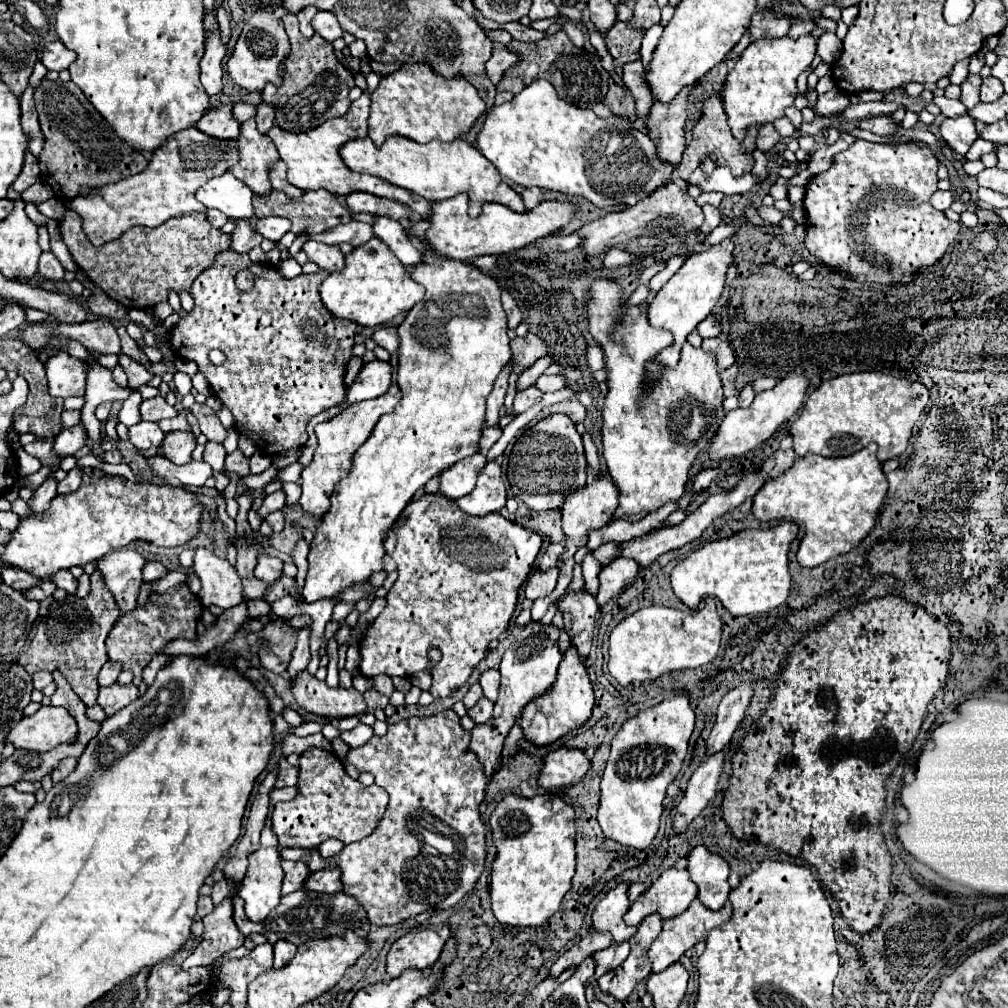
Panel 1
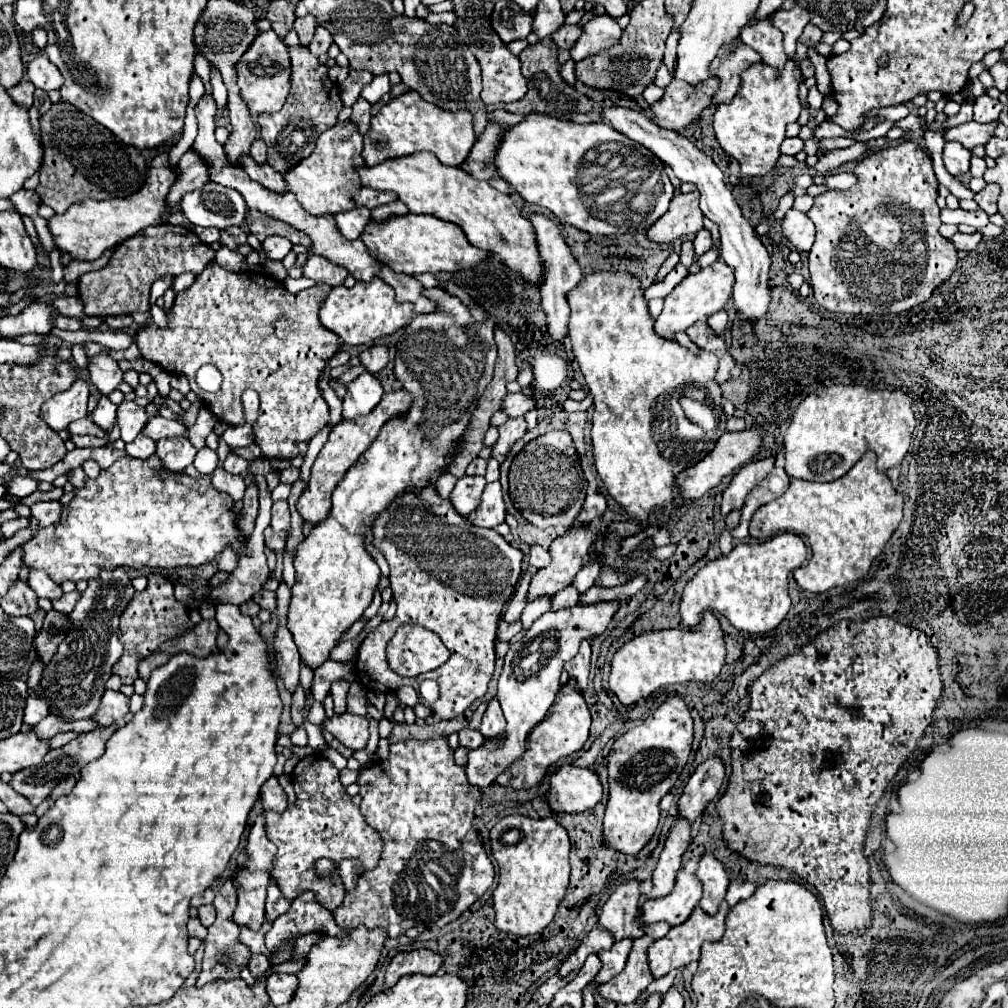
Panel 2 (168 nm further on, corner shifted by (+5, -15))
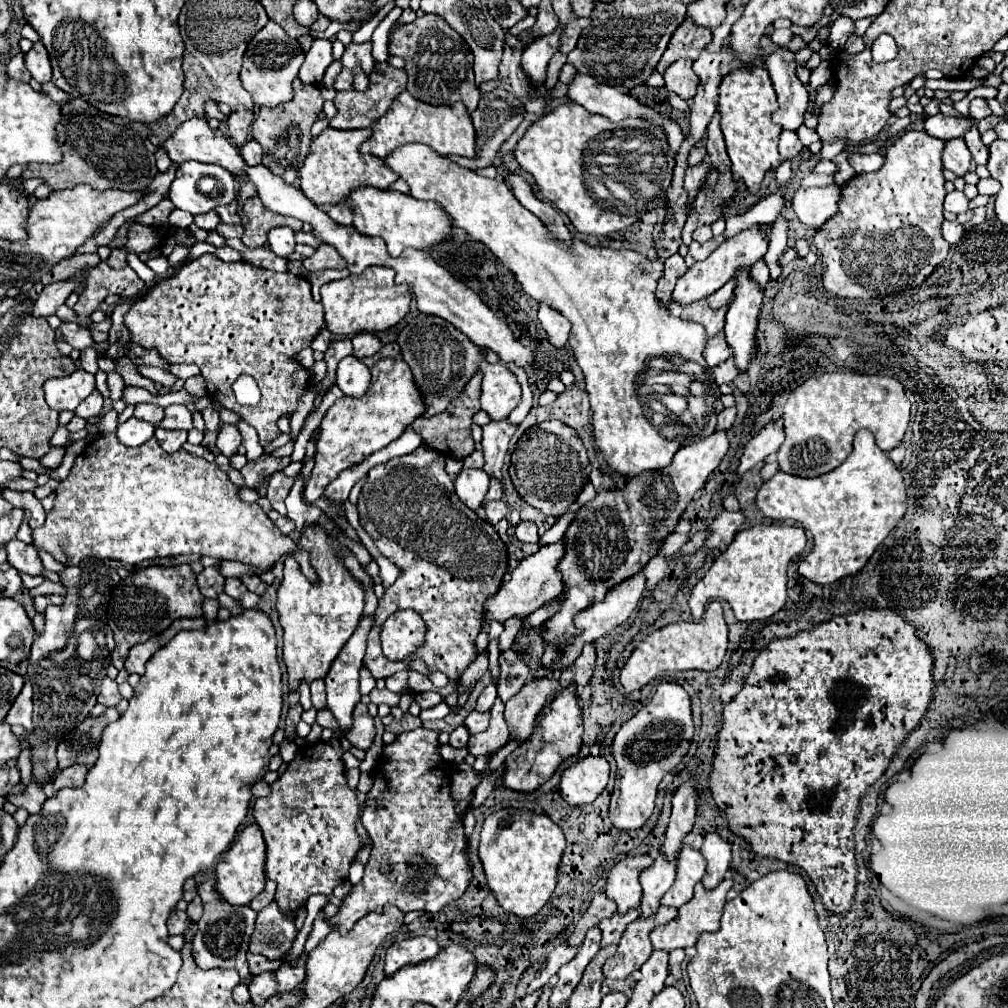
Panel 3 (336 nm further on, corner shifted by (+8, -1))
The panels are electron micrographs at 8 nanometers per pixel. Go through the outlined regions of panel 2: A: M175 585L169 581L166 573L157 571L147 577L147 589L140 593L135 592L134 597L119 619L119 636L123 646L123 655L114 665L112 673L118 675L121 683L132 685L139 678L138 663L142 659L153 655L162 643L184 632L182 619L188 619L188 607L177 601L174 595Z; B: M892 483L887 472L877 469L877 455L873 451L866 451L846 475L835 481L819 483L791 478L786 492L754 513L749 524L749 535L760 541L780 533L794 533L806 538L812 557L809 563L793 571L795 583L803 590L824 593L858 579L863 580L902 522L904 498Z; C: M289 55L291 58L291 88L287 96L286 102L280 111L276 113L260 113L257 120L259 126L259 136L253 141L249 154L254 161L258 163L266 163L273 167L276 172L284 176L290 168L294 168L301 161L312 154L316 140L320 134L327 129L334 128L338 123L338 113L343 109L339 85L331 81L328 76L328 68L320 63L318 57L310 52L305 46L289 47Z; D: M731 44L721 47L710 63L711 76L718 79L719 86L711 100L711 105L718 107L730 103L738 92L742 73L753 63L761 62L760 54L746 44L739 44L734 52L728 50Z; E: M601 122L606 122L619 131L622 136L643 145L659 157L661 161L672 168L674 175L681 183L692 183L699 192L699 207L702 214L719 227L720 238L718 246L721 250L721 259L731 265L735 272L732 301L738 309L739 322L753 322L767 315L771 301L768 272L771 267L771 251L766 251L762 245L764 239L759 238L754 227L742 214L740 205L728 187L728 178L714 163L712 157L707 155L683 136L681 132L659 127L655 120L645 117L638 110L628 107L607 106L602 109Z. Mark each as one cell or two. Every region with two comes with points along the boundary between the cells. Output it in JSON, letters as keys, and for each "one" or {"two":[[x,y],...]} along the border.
{"A":"one","B":"one","C":{"two":[[258,137],[266,147],[267,161]]},"D":"one","E":"one"}

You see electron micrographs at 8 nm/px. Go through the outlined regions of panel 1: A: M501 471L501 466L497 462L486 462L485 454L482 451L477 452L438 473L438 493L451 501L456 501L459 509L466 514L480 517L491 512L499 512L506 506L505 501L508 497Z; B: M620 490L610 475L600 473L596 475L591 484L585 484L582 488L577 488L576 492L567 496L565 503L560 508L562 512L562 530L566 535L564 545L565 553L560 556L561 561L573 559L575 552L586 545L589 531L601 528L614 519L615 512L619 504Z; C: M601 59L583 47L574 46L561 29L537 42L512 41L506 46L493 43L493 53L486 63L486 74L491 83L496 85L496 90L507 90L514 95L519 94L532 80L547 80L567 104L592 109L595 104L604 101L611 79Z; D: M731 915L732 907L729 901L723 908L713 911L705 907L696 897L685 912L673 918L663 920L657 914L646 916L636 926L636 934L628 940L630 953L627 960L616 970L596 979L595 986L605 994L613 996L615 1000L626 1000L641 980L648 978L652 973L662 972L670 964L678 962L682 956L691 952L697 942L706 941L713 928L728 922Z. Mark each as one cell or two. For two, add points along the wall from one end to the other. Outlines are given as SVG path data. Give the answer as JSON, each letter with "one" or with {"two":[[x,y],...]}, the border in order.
{"A":{"two":[[486,462],[476,475],[474,486],[470,492],[461,495],[455,500]]},"B":"one","C":{"two":[[506,46],[517,57],[517,61],[501,77],[497,85]]},"D":{"two":[[664,920],[661,925],[661,931],[650,944],[647,951],[652,972]]}}

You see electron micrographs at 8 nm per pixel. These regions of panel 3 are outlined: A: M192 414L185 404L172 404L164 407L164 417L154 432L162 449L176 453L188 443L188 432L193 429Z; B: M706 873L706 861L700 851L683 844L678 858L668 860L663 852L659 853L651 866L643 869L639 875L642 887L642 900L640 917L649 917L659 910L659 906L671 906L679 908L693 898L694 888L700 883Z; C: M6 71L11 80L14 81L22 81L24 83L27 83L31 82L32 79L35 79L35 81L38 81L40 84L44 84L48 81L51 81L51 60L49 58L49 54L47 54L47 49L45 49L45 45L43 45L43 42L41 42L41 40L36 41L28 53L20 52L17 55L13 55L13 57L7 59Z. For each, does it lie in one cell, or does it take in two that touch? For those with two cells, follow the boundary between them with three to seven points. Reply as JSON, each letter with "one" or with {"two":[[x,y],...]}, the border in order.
{"A":{"two":[[157,426],[169,429],[183,429],[187,432]]},"B":{"two":[[678,858],[676,860],[674,880],[672,885],[660,897],[660,904]]},"C":{"two":[[24,53],[24,65],[32,78]]}}

